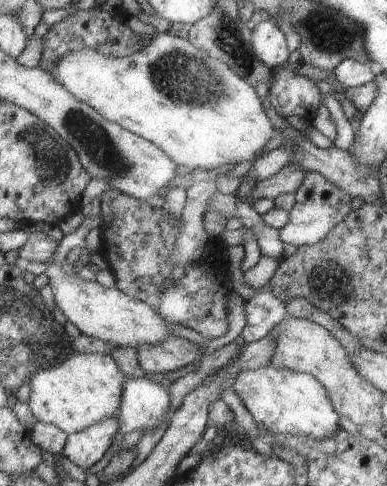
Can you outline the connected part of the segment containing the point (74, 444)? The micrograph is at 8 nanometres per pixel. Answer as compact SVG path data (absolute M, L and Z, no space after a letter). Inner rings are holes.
M114 414L110 418L100 420L98 424L92 424L84 432L69 435L62 454L83 470L92 468L104 458L104 454L114 444L122 426L118 418L120 415Z

